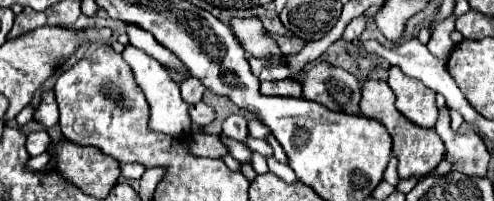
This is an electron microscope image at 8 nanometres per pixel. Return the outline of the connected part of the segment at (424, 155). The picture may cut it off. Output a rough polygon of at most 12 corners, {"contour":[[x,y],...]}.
{"contour":[[385,80],[363,84],[361,112],[393,138],[399,178],[425,176],[445,156],[435,130],[409,122]]}

